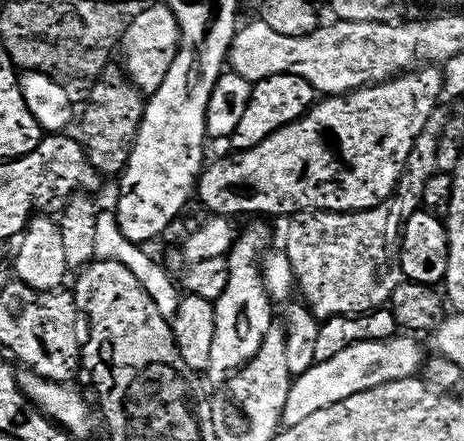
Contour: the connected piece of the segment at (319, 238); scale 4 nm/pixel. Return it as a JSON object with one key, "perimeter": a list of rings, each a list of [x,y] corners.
{"perimeter":[[[437,113],[427,122],[425,129],[417,137],[413,145],[413,153],[409,153],[407,168],[399,178],[395,193],[380,205],[368,211],[308,211],[296,215],[287,227],[287,245],[285,252],[292,262],[297,291],[303,294],[306,306],[319,321],[326,321],[336,317],[358,317],[369,315],[373,311],[386,308],[391,302],[394,290],[399,283],[404,282],[403,269],[399,265],[401,250],[401,236],[403,224],[410,215],[420,210],[425,193],[426,182],[439,171],[437,157],[439,156],[439,142],[447,124],[448,116]]]}

